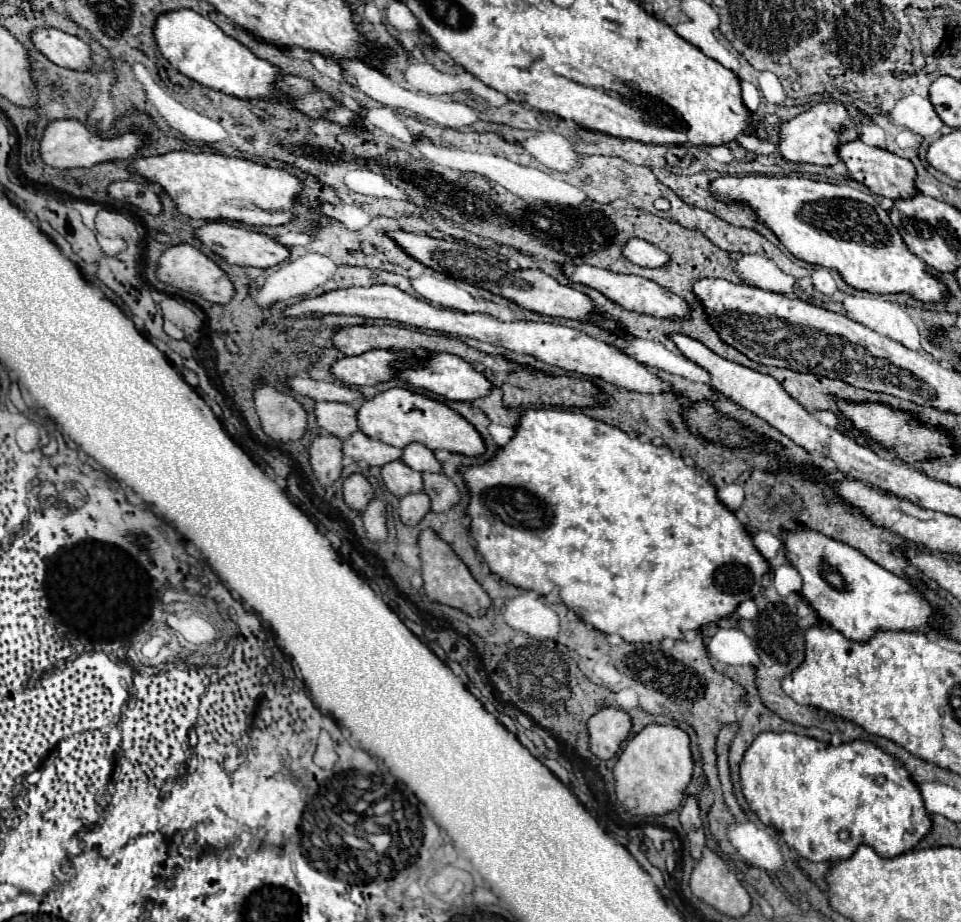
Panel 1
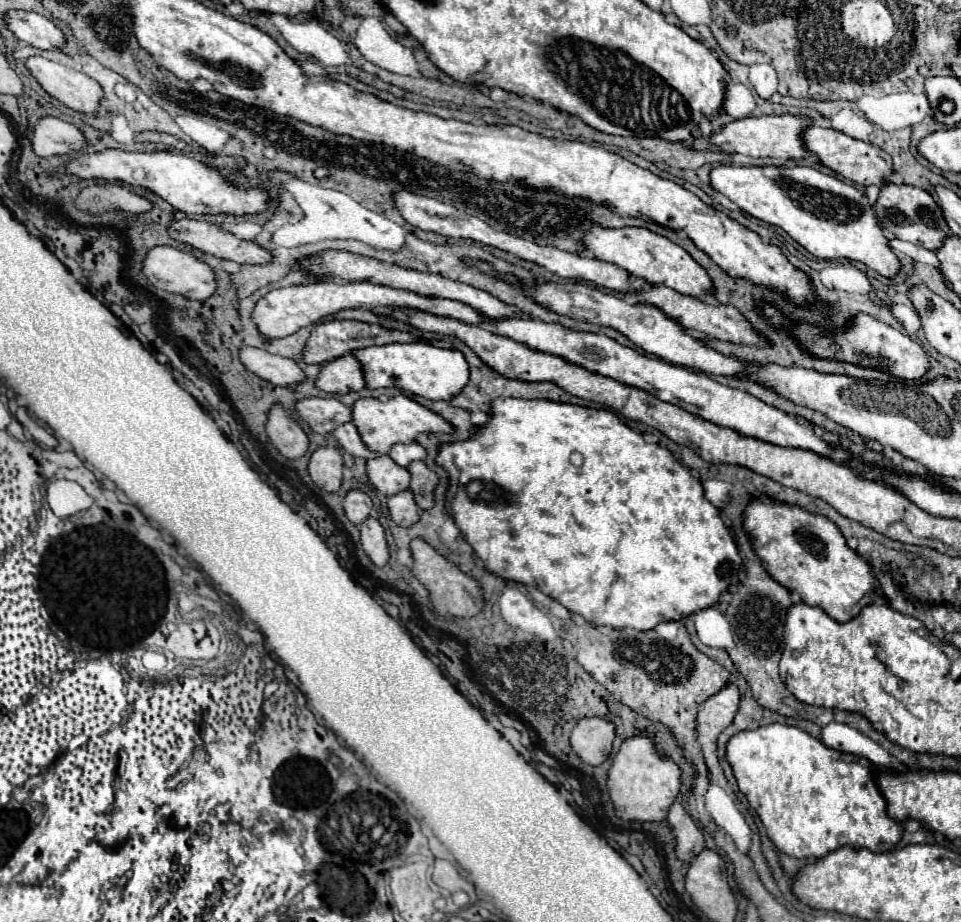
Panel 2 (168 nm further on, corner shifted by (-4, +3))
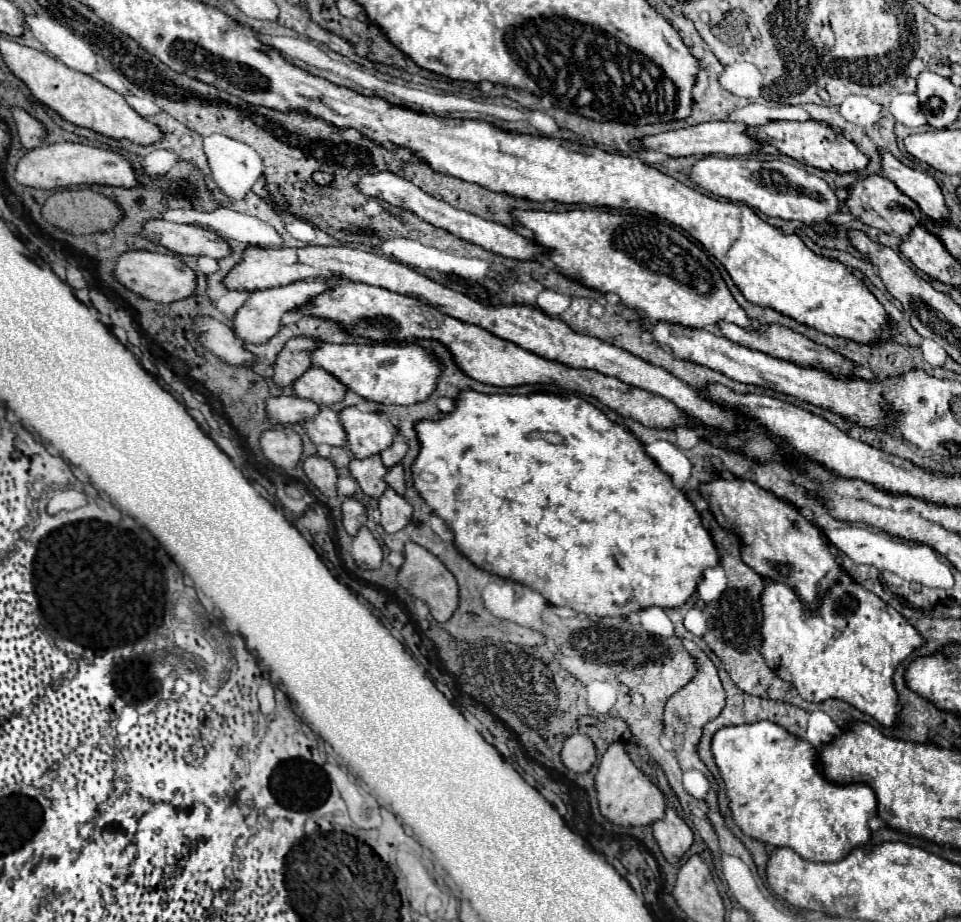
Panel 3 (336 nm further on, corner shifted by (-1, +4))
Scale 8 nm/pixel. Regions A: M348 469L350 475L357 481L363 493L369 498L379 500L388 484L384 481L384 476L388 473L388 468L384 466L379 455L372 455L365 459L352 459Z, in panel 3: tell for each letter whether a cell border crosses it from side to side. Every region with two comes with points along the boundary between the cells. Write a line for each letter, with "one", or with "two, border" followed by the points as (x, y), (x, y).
A: one

